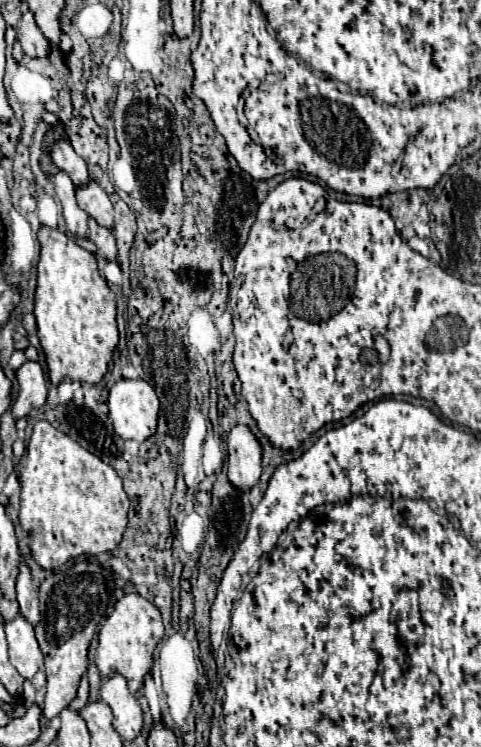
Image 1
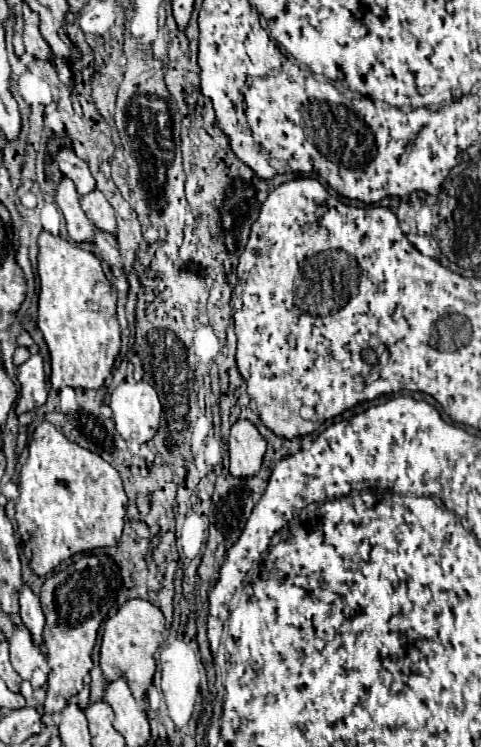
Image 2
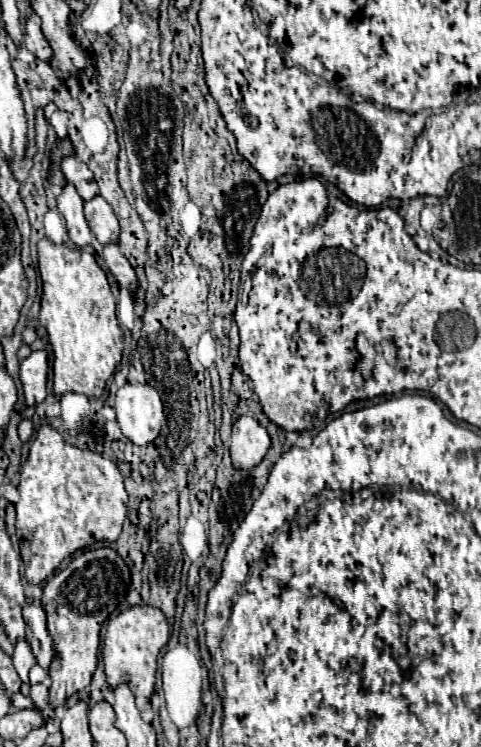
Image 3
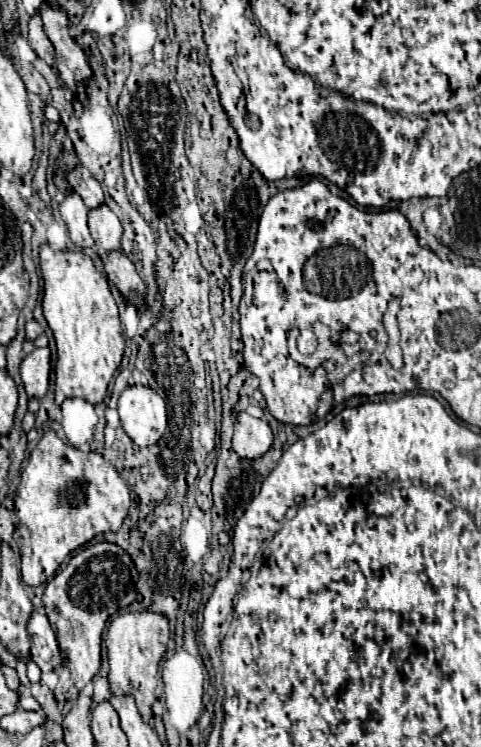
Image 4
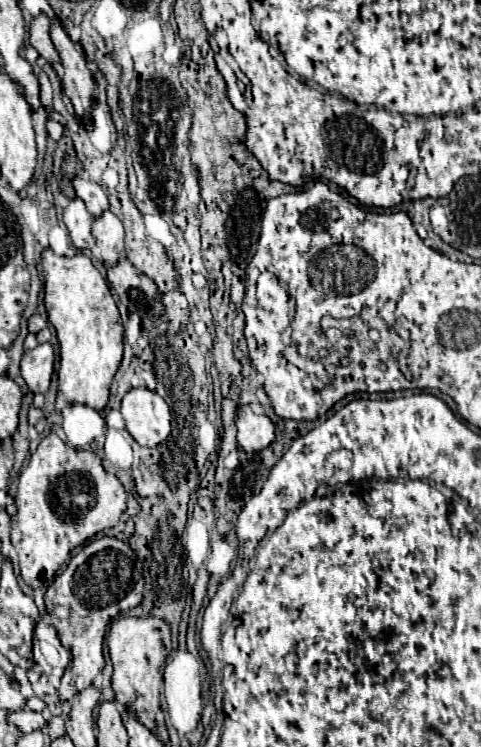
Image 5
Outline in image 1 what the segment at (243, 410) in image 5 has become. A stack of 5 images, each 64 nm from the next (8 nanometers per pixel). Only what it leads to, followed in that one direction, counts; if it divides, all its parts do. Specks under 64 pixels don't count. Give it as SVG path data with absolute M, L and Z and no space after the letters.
M238 424L228 434L228 478L240 490L250 490L260 478L262 444L256 434Z

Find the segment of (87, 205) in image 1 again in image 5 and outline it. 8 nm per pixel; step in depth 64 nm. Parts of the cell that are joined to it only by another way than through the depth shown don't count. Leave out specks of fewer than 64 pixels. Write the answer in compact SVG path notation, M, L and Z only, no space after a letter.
M104 212L102 216L94 218L92 232L96 236L96 252L104 260L104 264L116 266L120 260L126 258L124 228L122 222L112 212Z

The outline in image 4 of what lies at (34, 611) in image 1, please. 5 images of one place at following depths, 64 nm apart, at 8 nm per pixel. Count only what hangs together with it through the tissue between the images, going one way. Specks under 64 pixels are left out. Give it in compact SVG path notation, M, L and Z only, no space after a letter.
M40 610L32 612L32 618L28 622L28 634L32 640L32 660L42 672L54 672L64 662L64 656L58 648L56 634L46 614L42 614Z

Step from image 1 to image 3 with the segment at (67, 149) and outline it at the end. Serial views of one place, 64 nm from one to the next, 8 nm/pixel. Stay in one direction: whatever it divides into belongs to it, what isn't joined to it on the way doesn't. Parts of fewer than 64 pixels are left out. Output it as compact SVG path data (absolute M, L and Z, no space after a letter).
M74 156L64 158L64 162L62 162L62 172L64 172L66 180L78 190L78 194L80 194L84 200L96 198L96 196L100 194L92 170L90 170L84 162L76 160Z

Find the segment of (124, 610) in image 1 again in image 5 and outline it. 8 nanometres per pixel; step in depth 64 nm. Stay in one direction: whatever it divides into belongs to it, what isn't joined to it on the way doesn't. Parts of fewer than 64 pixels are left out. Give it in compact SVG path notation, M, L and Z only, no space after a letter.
M120 616L112 622L108 634L110 658L114 664L112 688L116 702L124 704L148 730L156 730L156 712L160 710L162 668L166 656L172 652L170 626L162 618L130 618Z

